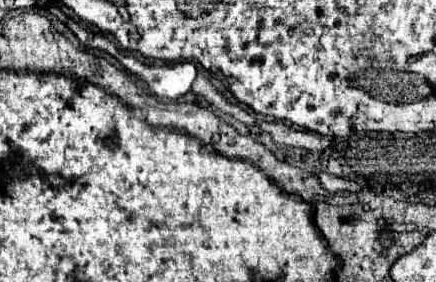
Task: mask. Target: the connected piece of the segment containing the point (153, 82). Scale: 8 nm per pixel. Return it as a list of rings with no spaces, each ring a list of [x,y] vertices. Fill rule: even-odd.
[[[70,25],[70,27],[82,45],[84,45],[84,39],[88,39],[86,41],[88,47],[96,47],[96,49],[110,53],[114,59],[118,59],[122,63],[122,67],[128,73],[142,79],[154,95],[158,95],[162,99],[178,99],[190,91],[192,81],[196,77],[196,65],[192,61],[184,61],[184,63],[176,63],[176,65],[144,65],[138,59],[124,55],[112,41],[104,39],[102,35],[94,35],[90,39],[88,29],[84,29],[80,25]]]

